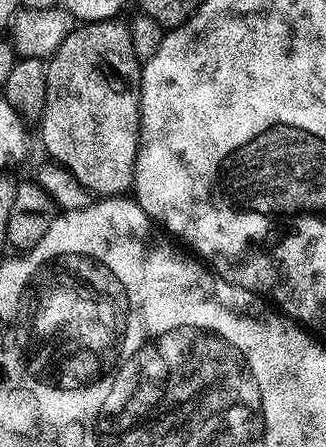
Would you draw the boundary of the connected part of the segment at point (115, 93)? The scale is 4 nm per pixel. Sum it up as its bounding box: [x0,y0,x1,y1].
[39,18,141,197]

